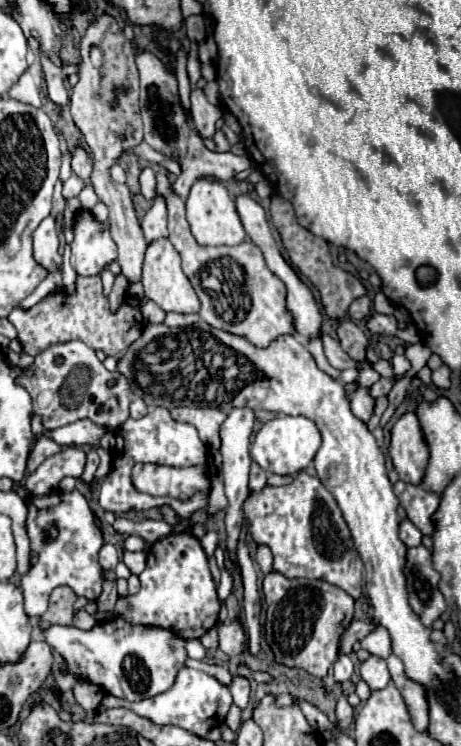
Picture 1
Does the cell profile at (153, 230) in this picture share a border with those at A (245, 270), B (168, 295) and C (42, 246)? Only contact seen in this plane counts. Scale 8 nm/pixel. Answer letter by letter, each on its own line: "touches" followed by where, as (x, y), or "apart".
A: touches (166, 213)
B: touches (157, 238)
C: apart

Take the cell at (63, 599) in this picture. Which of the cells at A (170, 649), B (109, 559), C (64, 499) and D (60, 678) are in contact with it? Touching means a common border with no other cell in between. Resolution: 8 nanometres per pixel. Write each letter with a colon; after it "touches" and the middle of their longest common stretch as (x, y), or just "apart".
A: touches (55, 623)
B: apart
C: touches (51, 592)
D: apart

